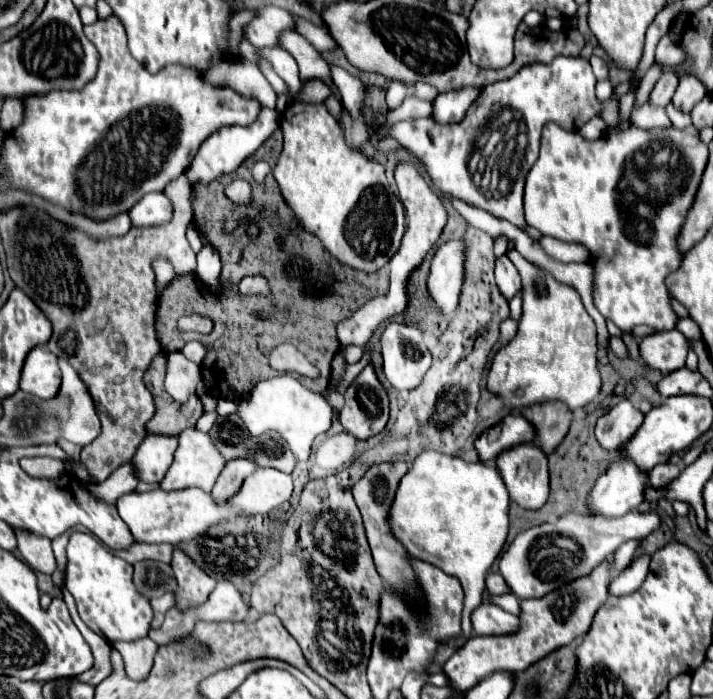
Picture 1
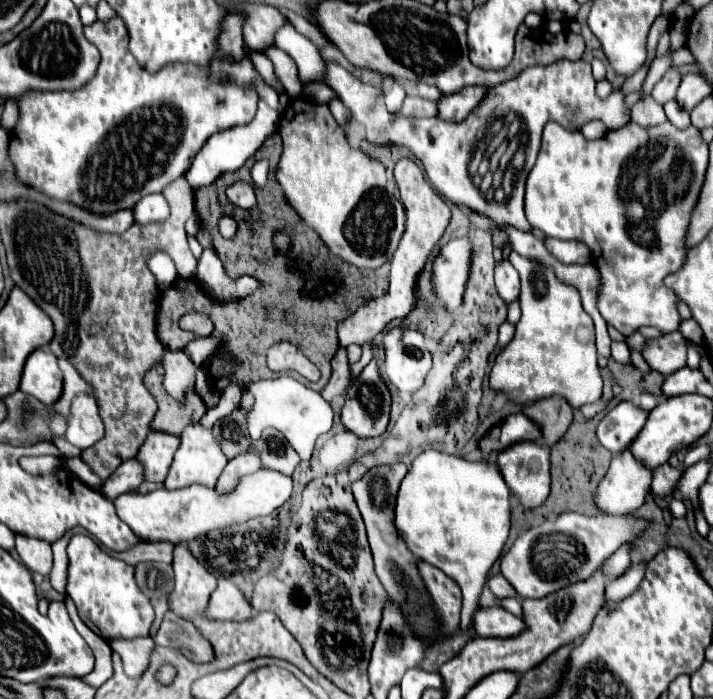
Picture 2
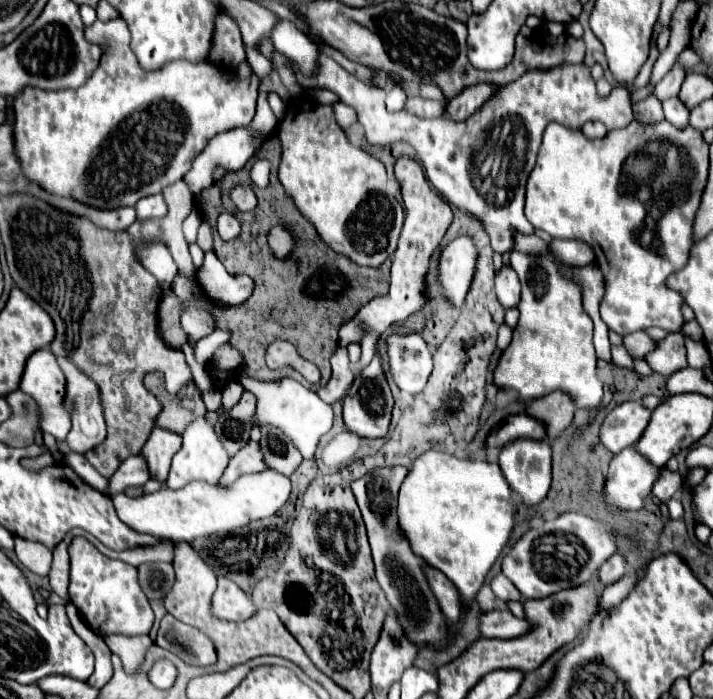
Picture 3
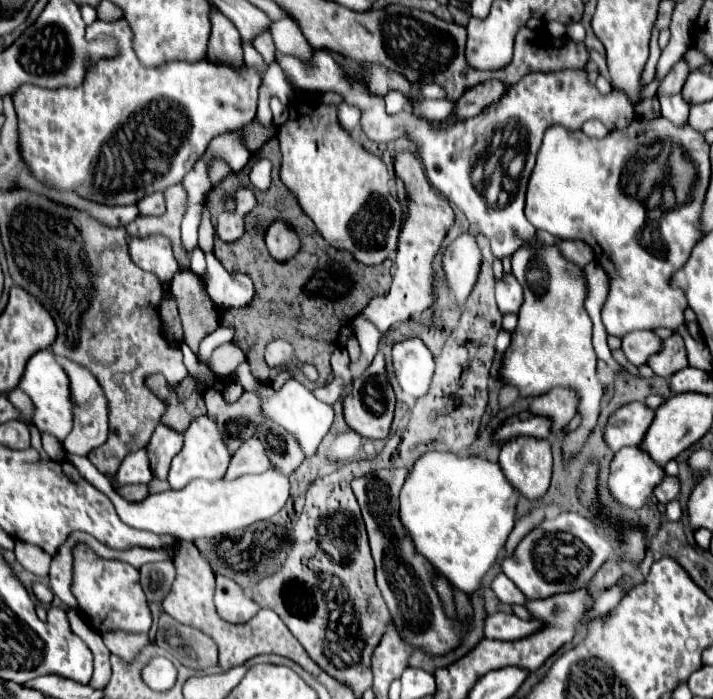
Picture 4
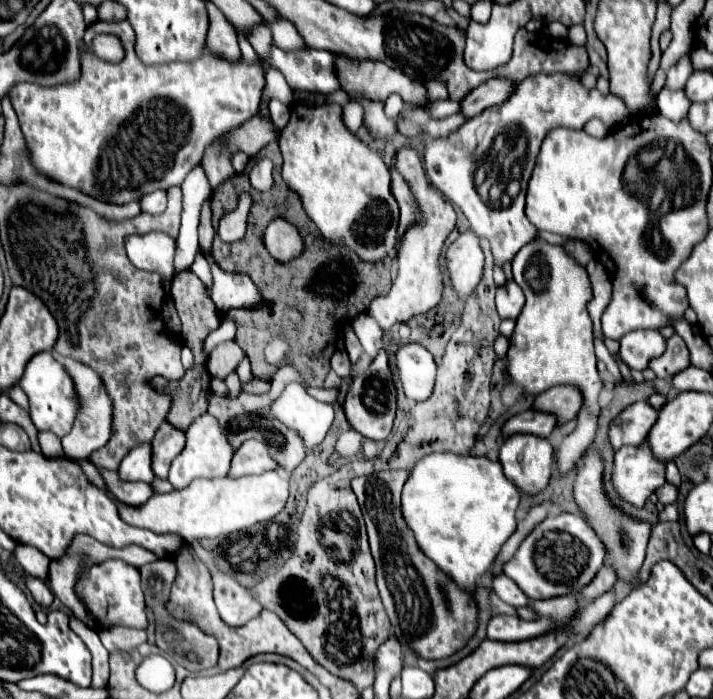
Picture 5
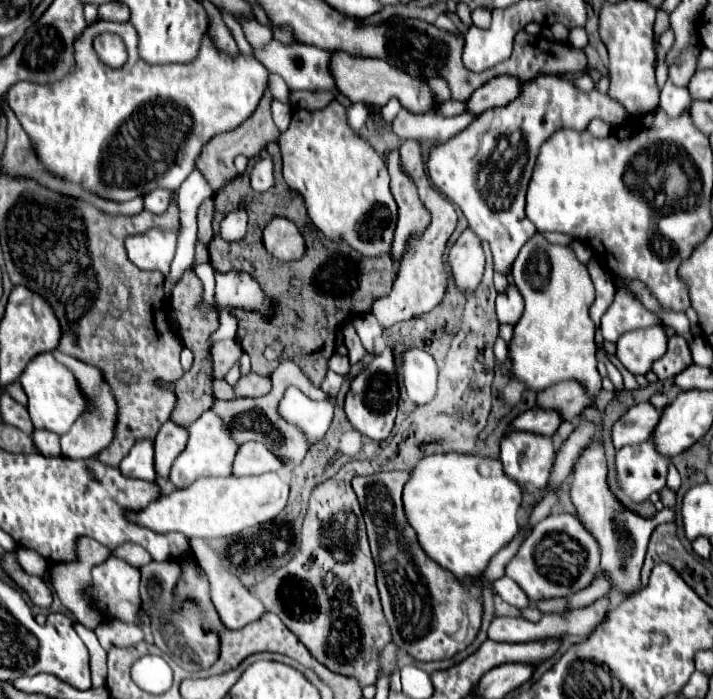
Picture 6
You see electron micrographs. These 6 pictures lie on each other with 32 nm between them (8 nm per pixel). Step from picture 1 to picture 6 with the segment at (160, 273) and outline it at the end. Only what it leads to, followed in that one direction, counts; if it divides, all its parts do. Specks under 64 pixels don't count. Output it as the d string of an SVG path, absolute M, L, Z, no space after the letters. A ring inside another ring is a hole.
M152 228L138 236L128 236L128 258L140 270L160 270L166 277L176 252L178 232Z

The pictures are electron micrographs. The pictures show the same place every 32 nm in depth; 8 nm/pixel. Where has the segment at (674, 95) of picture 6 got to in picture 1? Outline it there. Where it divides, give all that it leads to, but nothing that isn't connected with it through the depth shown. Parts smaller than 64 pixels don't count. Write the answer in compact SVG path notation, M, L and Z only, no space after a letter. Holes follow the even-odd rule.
M668 104L668 108L666 108L666 114L668 114L668 118L672 120L672 124L674 124L674 128L678 128L678 130L682 130L682 128L688 128L692 122L690 122L690 114L684 114L684 112L678 112L672 104Z

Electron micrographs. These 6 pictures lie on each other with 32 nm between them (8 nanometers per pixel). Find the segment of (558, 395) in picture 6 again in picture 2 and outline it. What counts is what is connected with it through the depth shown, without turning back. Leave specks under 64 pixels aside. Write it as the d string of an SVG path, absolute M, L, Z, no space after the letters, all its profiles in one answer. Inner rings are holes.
M552 396L540 402L534 402L530 406L524 406L522 410L532 422L538 424L542 432L542 440L548 448L552 448L568 430L572 422L572 408L568 402L560 396Z

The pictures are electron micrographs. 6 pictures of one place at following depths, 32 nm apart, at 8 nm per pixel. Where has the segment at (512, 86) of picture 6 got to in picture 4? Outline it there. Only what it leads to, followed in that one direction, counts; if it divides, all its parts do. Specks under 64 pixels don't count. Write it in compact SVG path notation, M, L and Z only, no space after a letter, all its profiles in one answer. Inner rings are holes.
M490 80L490 82L478 84L476 88L468 88L468 92L464 92L464 96L454 102L452 116L456 116L458 120L472 118L472 116L480 114L482 108L486 108L488 104L500 100L504 90L506 90L506 84L502 84L498 80Z

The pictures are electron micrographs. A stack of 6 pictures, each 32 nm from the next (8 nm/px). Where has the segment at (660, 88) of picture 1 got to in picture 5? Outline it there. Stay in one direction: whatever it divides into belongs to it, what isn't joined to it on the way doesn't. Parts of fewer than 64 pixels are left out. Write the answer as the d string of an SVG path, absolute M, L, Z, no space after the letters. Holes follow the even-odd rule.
M684 54L670 70L668 70L668 76L666 76L666 84L664 88L672 88L672 90L682 90L688 76L692 74L692 66L690 66L690 58L688 54Z

